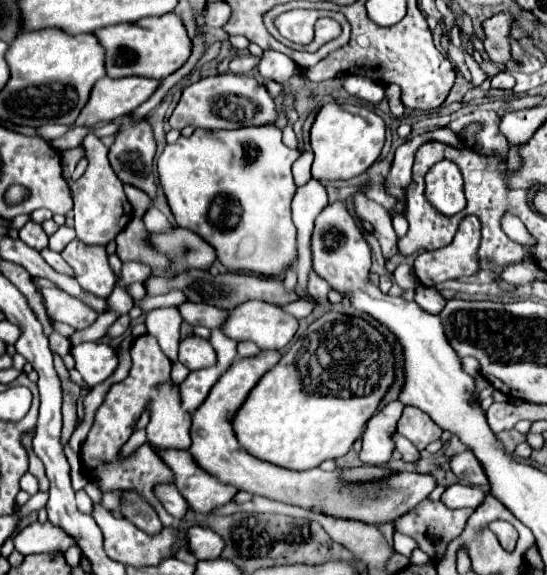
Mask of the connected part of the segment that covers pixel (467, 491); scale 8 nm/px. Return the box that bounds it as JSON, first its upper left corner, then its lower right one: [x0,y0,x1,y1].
[442,484,484,508]

